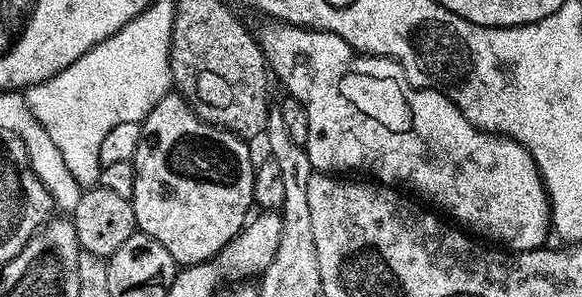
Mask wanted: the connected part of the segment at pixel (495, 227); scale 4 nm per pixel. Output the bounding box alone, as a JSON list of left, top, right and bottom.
[256,22,552,252]

